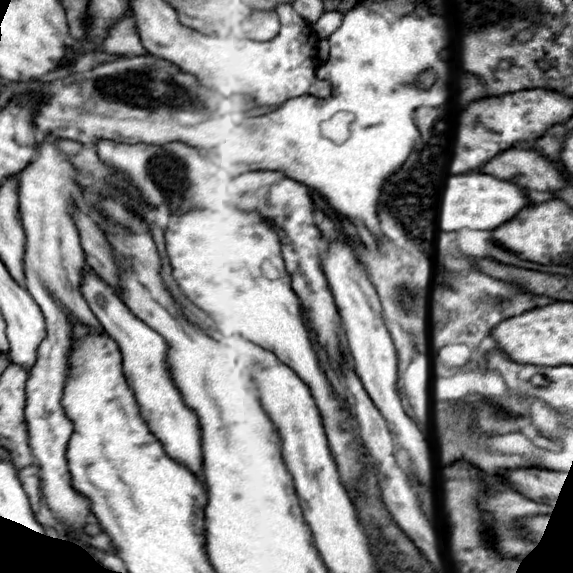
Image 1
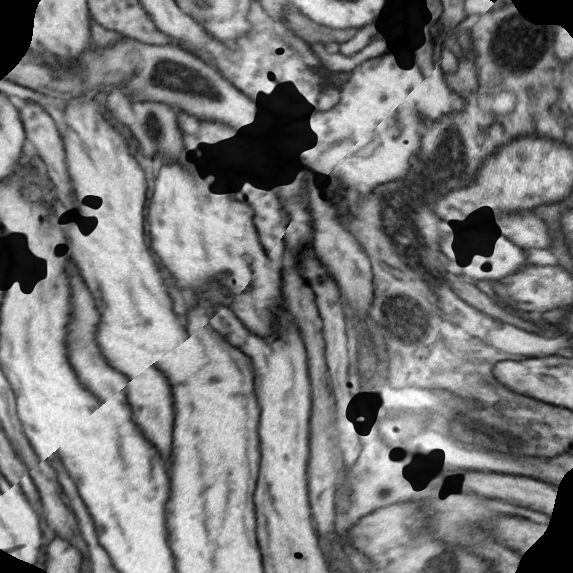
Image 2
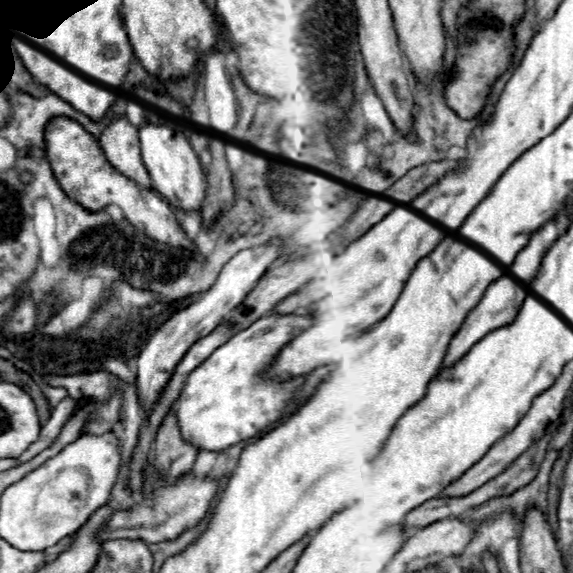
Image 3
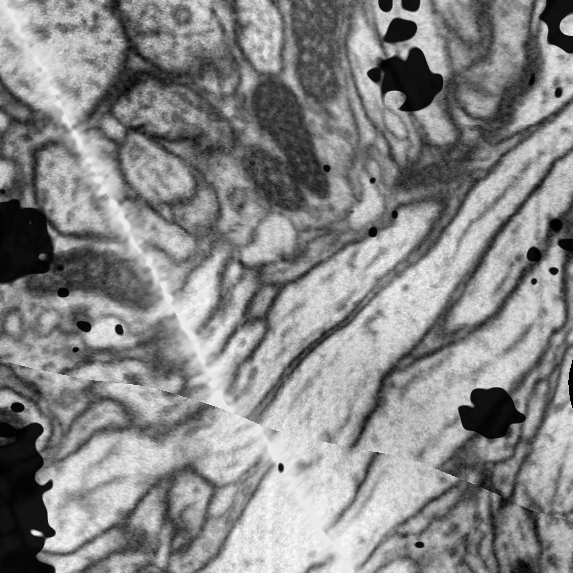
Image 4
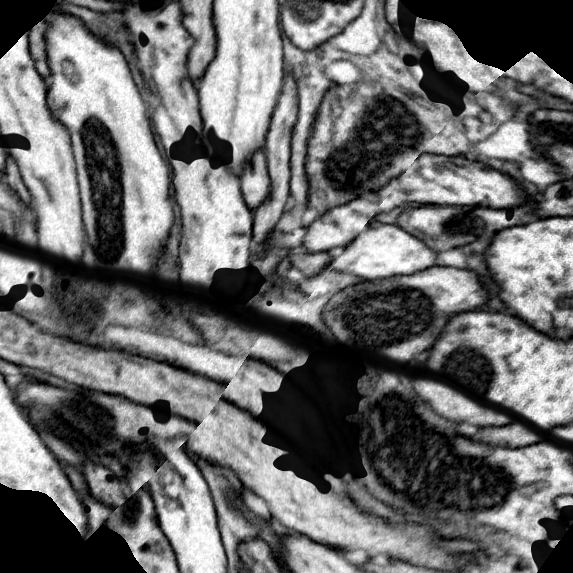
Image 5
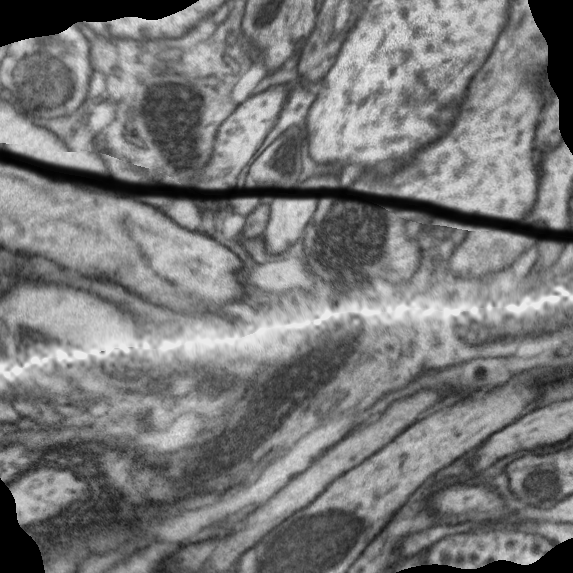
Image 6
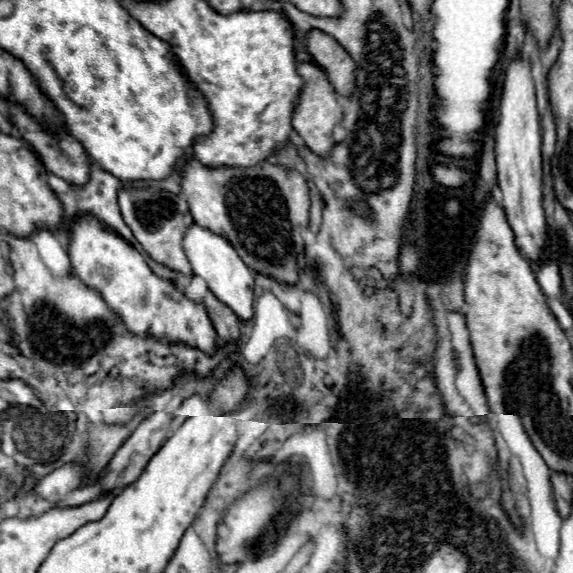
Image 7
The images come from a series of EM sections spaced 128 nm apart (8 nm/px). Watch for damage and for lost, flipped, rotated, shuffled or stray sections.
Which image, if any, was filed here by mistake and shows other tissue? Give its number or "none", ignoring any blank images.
none

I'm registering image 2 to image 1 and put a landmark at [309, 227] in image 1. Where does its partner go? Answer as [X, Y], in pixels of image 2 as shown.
[315, 230]

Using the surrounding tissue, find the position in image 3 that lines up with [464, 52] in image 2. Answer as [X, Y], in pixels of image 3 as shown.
[21, 264]

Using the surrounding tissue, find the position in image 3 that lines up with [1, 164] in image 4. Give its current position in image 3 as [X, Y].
[22, 147]

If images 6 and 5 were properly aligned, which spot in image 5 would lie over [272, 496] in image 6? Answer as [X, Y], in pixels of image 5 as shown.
[91, 349]

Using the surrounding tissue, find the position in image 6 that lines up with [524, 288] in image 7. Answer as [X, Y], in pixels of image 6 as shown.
[399, 496]

